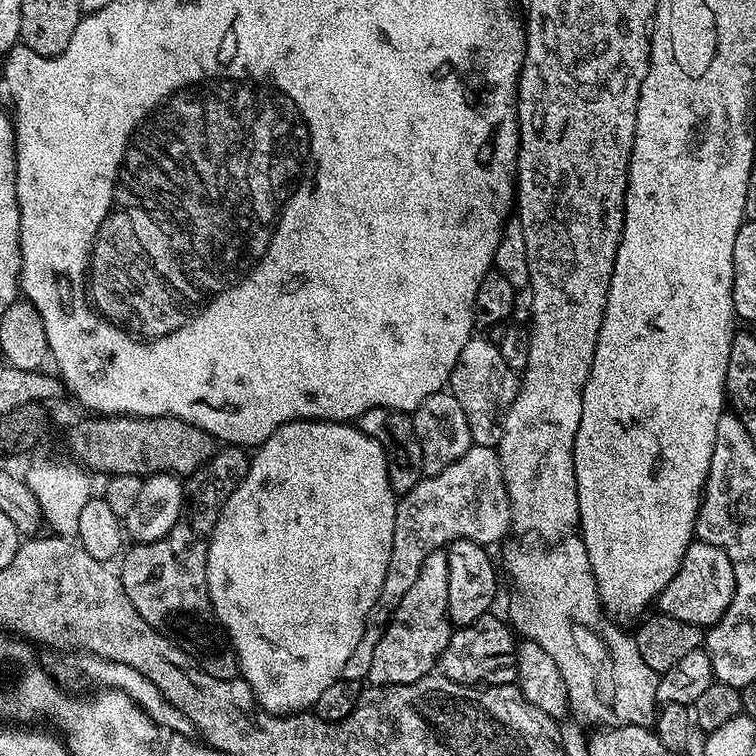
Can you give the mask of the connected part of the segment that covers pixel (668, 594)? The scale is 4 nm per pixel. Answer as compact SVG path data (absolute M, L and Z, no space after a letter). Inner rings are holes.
M693 539L692 545L682 558L682 566L674 578L662 590L658 598L659 611L670 618L678 618L680 622L690 622L701 630L707 630L720 620L722 614L732 605L736 579L733 563L720 547L712 543Z

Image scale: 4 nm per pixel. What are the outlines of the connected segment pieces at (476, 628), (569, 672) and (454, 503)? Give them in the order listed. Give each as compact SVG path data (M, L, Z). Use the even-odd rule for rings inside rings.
M489 614L483 616L473 627L456 628L446 646L446 650L442 650L440 655L438 661L439 675L469 686L513 683L517 679L518 640L513 629L503 619L501 620L496 617L496 614Z
M569 534L555 542L549 543L547 546L540 546L544 548L532 548L529 552L516 552L512 556L512 572L516 575L516 580L522 587L517 590L516 597L508 604L508 616L511 627L525 641L532 641L542 646L550 657L558 664L558 669L562 672L562 678L565 679L566 694L568 695L568 706L571 715L576 715L580 720L589 720L590 723L596 724L594 726L619 726L625 724L633 724L634 726L647 728L656 719L658 711L658 701L656 698L656 681L658 674L654 670L650 670L650 666L646 666L646 662L642 662L642 654L638 654L638 646L635 639L631 635L628 636L623 632L621 625L615 619L609 618L603 606L600 605L600 595L598 594L598 586L596 579L592 573L590 566L590 554L586 550L583 539L579 535Z
M473 444L470 450L458 462L450 462L450 466L443 468L433 476L425 475L418 482L418 486L399 497L396 502L396 517L394 518L394 542L392 543L392 561L386 570L386 578L382 582L382 590L378 602L374 606L368 627L362 634L362 642L350 654L345 668L342 669L342 677L346 680L363 681L370 670L370 662L374 662L374 646L378 646L380 633L388 623L393 610L406 598L410 586L418 578L418 570L422 570L422 562L426 562L426 554L441 551L454 540L473 540L485 546L493 546L503 538L512 528L512 507L508 501L508 491L502 478L502 466L500 465L500 453L496 448L487 448Z

